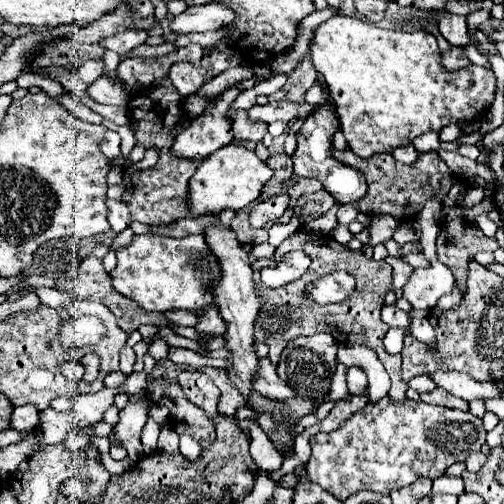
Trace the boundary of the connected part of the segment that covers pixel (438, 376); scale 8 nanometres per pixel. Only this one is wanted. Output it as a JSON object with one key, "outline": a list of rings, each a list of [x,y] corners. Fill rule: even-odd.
{"outline":[[[458,371],[434,373],[432,377],[438,381],[438,385],[442,385],[442,387],[448,389],[450,393],[454,393],[454,395],[466,399],[466,401],[486,399],[486,397],[492,397],[492,399],[502,397],[502,391],[498,389],[496,383],[478,383],[478,381],[474,381],[472,377],[462,375],[462,373],[458,373]]]}

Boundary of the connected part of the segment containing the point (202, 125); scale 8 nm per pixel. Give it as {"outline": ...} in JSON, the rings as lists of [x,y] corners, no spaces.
{"outline":[[[240,87],[228,89],[222,97],[204,109],[190,127],[186,127],[170,147],[170,153],[178,159],[188,161],[202,161],[210,153],[222,149],[232,141],[232,125],[228,121],[228,107],[240,93]]]}

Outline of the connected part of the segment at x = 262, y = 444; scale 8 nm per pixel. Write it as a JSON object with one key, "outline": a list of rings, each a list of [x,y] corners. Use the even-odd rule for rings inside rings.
{"outline":[[[252,421],[252,423],[254,423],[254,425],[252,425],[252,429],[248,429],[248,431],[250,431],[250,435],[252,435],[252,445],[250,445],[250,449],[252,449],[252,451],[256,449],[256,465],[258,465],[260,469],[266,469],[266,471],[280,471],[284,457],[274,449],[274,445],[270,443],[270,439],[268,439],[266,433],[262,431],[262,427],[260,427],[256,421]]]}

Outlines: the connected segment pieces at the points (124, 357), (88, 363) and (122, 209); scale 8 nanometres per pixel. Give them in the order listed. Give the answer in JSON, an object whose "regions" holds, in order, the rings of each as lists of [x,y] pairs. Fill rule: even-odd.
{"regions":[[[[124,345],[122,349],[120,349],[120,371],[122,373],[132,373],[132,365],[134,365],[134,361],[136,361],[136,353],[134,353],[134,349],[130,347],[130,345]]],[[[88,352],[78,361],[82,361],[82,365],[84,365],[84,375],[82,375],[83,381],[86,383],[92,383],[98,377],[100,367],[101,367],[101,359],[96,352]]],[[[108,199],[108,203],[110,203],[110,217],[108,217],[108,221],[112,225],[112,231],[120,233],[120,231],[128,229],[130,227],[130,209],[128,209],[128,205],[112,201],[112,199]]]]}

